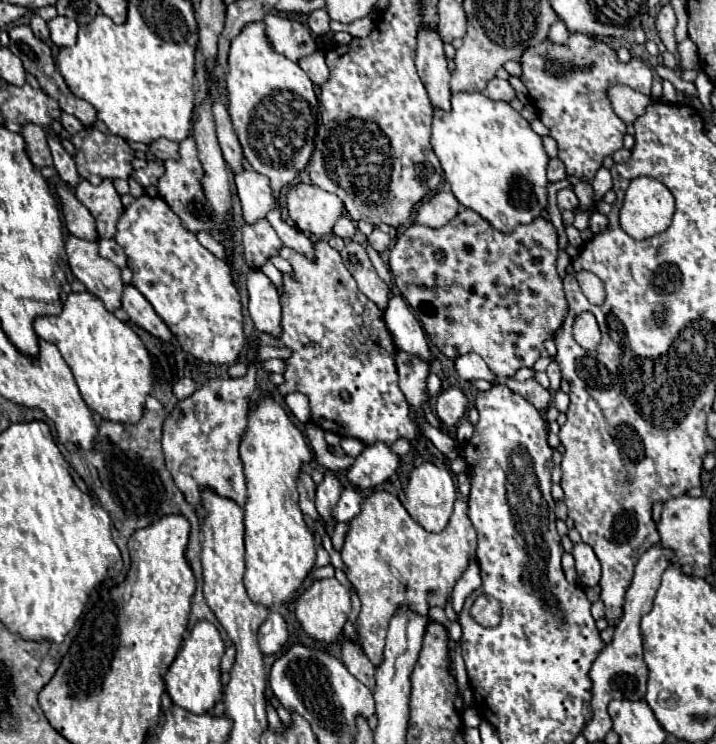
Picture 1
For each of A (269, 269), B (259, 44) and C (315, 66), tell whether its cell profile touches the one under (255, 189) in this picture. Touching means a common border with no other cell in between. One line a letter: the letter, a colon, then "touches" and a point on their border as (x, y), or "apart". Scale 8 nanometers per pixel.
A: apart
B: touches (268, 180)
C: apart

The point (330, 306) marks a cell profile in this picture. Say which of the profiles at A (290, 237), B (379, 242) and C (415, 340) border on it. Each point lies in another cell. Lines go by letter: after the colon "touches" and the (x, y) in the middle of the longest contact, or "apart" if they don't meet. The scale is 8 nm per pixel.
A: touches (301, 252)
B: apart
C: touches (389, 331)

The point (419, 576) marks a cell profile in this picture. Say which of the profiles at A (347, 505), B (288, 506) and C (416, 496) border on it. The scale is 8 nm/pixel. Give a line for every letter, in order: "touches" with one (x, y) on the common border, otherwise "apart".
A: touches (358, 513)
B: apart
C: touches (420, 524)

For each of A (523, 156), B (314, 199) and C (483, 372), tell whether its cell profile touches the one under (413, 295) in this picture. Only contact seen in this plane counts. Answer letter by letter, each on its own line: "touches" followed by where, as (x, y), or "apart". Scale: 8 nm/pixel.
A: touches (492, 225)
B: apart
C: touches (482, 358)

